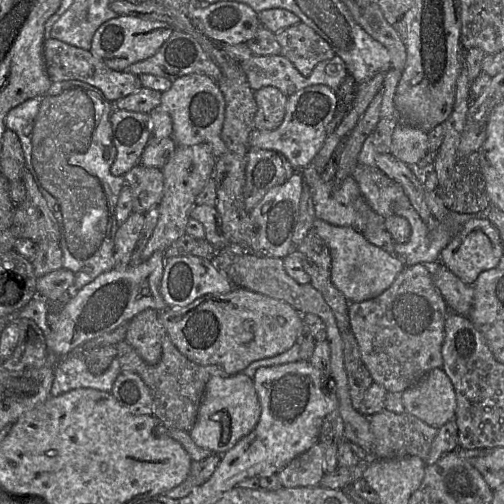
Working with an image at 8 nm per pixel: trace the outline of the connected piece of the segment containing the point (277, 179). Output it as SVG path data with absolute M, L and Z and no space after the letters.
M250 148L246 157L244 204L248 212L273 187L285 183L295 173L288 159L273 150Z

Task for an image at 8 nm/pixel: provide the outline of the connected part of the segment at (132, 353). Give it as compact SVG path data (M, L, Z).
M166 335L162 343L162 357L158 364L147 364L135 349L123 340L117 345L122 372L136 373L150 389L154 400L154 416L166 428L190 432L196 422L207 382L212 377L227 377L223 369L214 365L201 366L185 357Z

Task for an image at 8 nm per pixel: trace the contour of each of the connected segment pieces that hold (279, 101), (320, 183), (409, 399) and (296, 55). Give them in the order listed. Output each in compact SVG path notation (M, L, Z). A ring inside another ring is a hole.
M266 86L254 92L257 112L254 128L258 130L275 130L283 122L288 96L273 86Z
M311 165L300 172L311 192L316 219L335 226L352 227L359 232L364 230L370 205L352 176L336 185L333 180L323 181Z
M442 368L429 371L417 384L401 393L405 411L437 429L456 416L456 393Z
M302 21L278 31L275 33L275 37L281 47L280 54L290 60L304 76L309 76L319 62L332 59L335 56L330 45Z

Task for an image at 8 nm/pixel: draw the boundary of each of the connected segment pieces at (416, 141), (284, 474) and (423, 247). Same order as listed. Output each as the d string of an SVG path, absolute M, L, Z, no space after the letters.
M398 121L392 133L390 153L399 161L415 167L428 152L427 133Z
M317 442L312 448L296 457L277 474L283 487L319 486L325 474L324 457L324 446Z
M413 206L395 207L395 215L405 218L411 227L411 235L406 243L395 243L394 254L405 267L425 264L433 266L440 262L440 252L449 244L453 236L469 220L485 213L461 214L449 211L445 219L435 224L427 224Z

